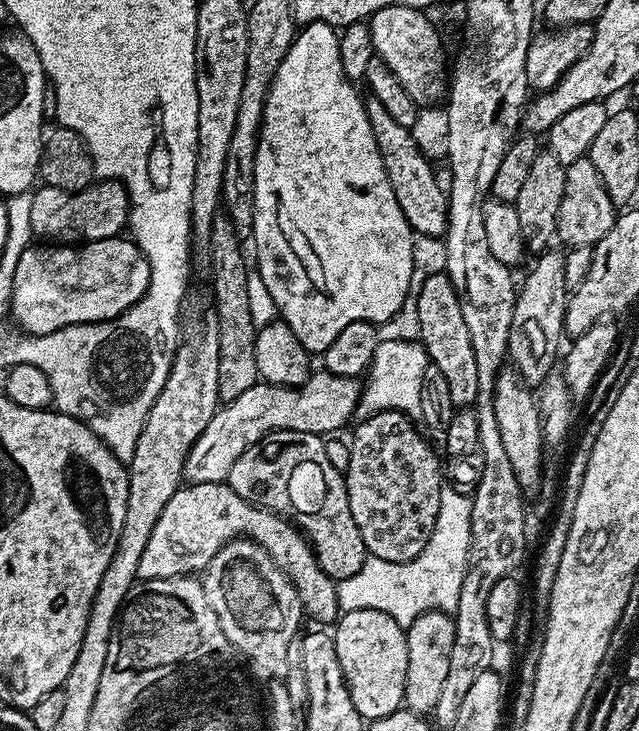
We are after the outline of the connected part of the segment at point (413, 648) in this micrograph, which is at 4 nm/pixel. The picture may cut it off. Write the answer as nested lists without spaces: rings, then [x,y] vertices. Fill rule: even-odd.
[[[446,612],[422,614],[406,629],[406,690],[403,707],[421,714],[435,713],[442,685],[450,667],[450,649],[454,647],[454,619]]]

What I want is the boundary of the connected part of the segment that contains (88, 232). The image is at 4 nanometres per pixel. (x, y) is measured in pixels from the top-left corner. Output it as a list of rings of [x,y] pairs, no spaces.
[[[114,180],[93,182],[81,192],[40,186],[31,195],[33,201],[30,223],[34,237],[45,236],[48,239],[45,241],[55,242],[60,246],[87,244],[90,240],[121,235],[128,223],[128,191]]]

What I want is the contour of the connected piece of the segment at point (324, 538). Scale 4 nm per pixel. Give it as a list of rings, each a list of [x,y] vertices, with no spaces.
[[[271,432],[230,466],[226,483],[238,498],[291,520],[307,536],[325,574],[339,582],[358,574],[369,554],[350,514],[344,472],[332,465],[332,456],[320,440],[315,432]]]

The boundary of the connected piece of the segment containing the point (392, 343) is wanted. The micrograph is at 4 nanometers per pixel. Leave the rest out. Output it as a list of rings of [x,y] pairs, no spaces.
[[[381,339],[372,359],[372,366],[368,369],[366,379],[362,384],[360,405],[356,407],[357,417],[373,416],[375,412],[386,410],[404,412],[413,418],[419,417],[422,378],[430,361],[423,344],[415,339],[412,340]]]

